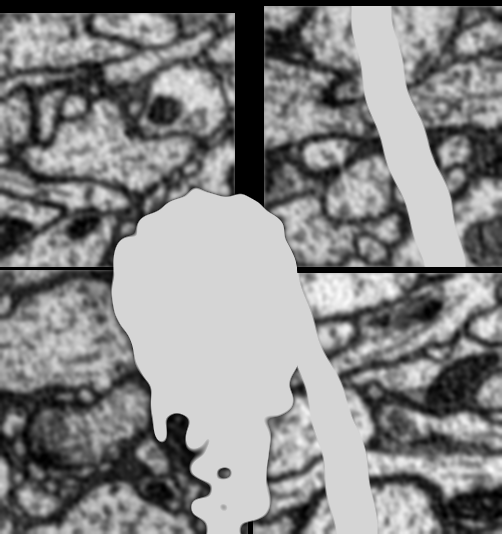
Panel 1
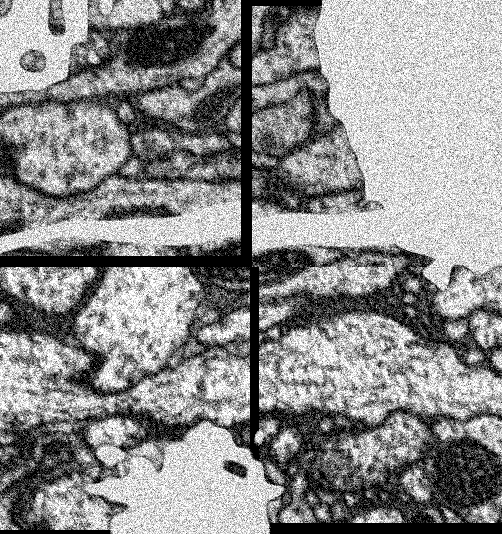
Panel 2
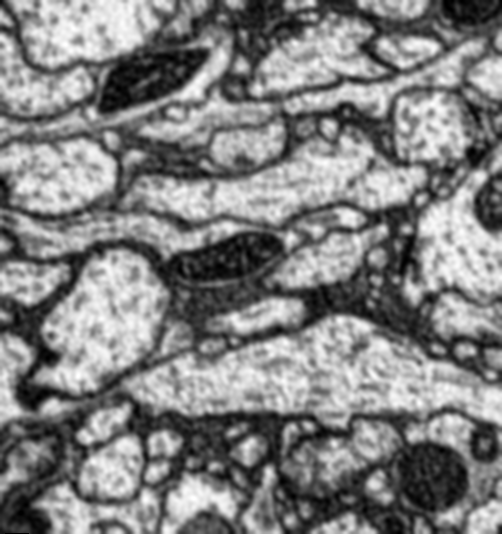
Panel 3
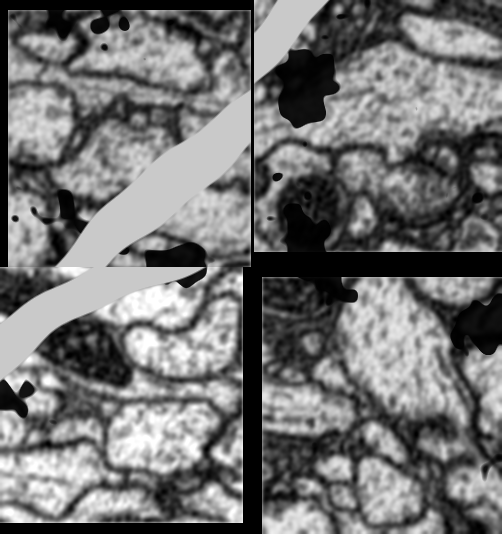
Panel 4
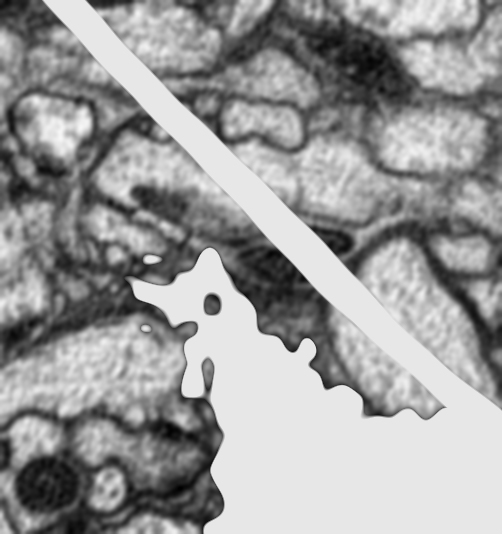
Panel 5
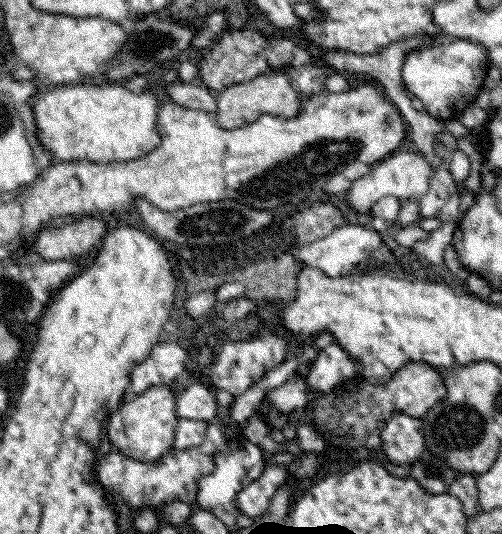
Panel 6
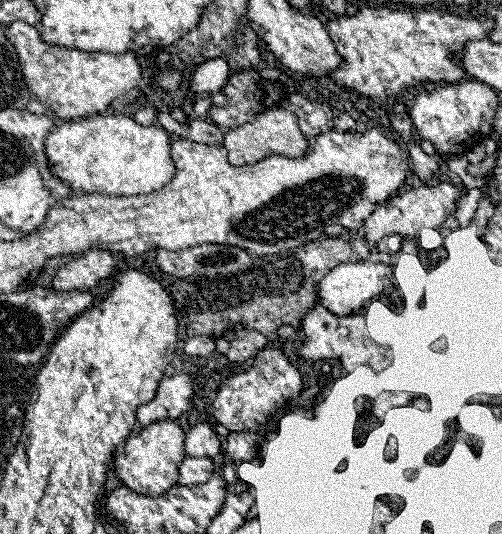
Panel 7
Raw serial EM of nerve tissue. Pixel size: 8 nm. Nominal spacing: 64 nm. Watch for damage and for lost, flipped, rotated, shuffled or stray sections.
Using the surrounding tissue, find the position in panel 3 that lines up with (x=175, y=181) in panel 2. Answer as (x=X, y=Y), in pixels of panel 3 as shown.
(x=159, y=212)

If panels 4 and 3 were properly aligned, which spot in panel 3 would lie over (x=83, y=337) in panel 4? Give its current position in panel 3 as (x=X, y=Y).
(x=139, y=71)

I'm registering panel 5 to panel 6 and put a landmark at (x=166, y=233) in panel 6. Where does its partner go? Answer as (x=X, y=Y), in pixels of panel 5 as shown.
(x=360, y=249)

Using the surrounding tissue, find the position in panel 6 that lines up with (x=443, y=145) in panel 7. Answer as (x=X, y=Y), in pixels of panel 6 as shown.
(x=436, y=105)

